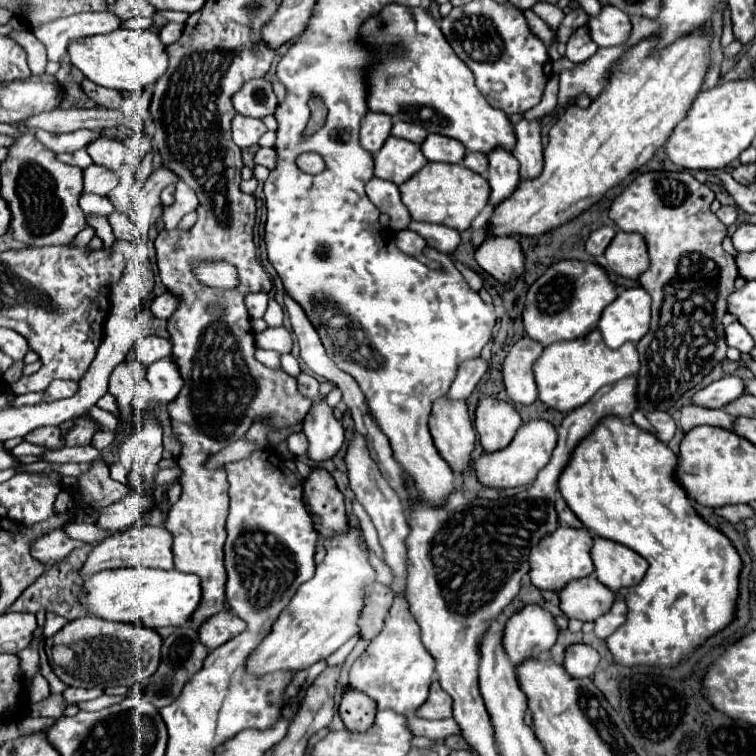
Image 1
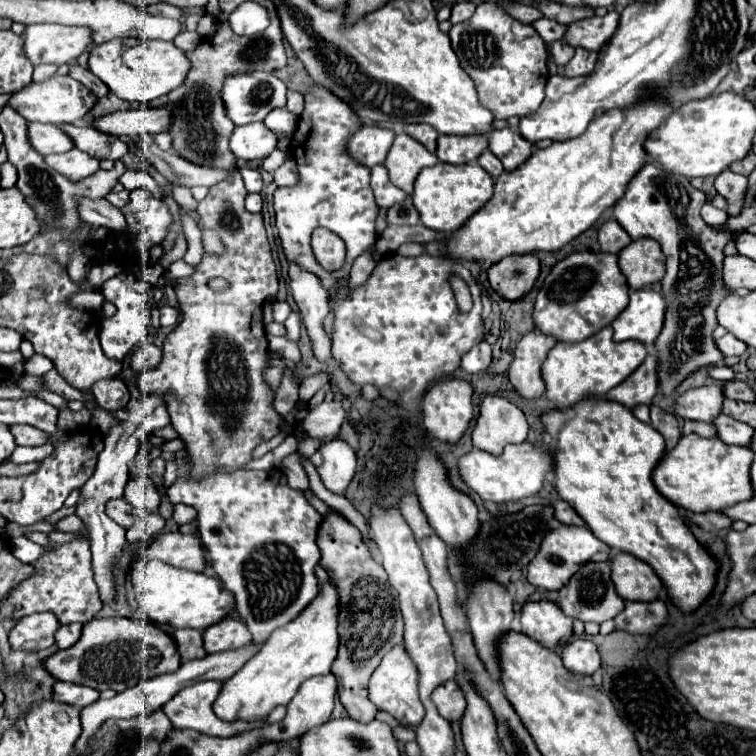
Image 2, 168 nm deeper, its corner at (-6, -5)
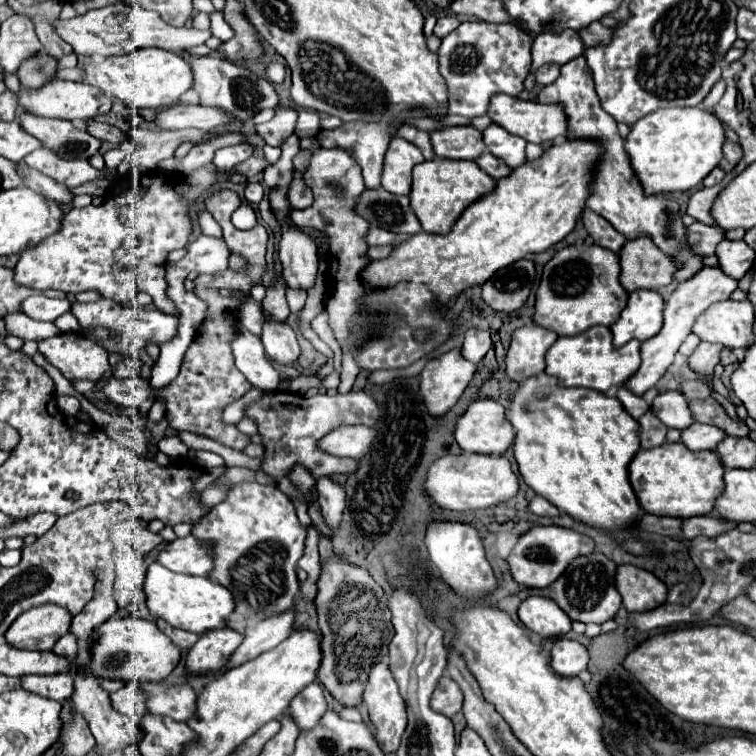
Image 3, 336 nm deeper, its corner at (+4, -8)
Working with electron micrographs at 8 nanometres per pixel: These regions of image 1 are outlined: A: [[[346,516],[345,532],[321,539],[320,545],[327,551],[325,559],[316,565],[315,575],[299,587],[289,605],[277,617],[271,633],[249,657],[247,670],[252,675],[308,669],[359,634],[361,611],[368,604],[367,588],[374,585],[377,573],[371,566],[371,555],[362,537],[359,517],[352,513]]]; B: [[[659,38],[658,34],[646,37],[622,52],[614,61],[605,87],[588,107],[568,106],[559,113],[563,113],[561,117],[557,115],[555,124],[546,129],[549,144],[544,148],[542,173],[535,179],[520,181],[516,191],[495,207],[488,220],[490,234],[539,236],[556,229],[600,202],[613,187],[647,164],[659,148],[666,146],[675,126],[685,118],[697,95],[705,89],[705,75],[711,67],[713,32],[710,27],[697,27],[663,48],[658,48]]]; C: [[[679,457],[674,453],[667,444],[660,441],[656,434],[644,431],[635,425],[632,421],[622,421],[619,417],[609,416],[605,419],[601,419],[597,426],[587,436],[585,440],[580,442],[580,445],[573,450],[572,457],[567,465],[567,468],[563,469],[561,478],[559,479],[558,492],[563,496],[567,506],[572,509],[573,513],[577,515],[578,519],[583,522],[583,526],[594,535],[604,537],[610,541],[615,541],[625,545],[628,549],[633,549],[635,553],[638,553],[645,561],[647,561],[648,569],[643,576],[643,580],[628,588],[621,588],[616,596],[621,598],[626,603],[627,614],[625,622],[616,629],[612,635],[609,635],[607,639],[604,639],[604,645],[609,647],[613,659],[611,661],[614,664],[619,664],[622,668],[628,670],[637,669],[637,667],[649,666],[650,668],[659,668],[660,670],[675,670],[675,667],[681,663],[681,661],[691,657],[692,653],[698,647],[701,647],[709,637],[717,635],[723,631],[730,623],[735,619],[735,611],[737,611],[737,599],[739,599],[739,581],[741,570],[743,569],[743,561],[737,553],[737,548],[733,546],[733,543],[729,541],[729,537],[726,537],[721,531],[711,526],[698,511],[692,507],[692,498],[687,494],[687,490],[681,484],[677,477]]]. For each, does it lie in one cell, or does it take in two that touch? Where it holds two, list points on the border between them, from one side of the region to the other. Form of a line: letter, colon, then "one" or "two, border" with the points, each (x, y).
A: one
B: one
C: one

